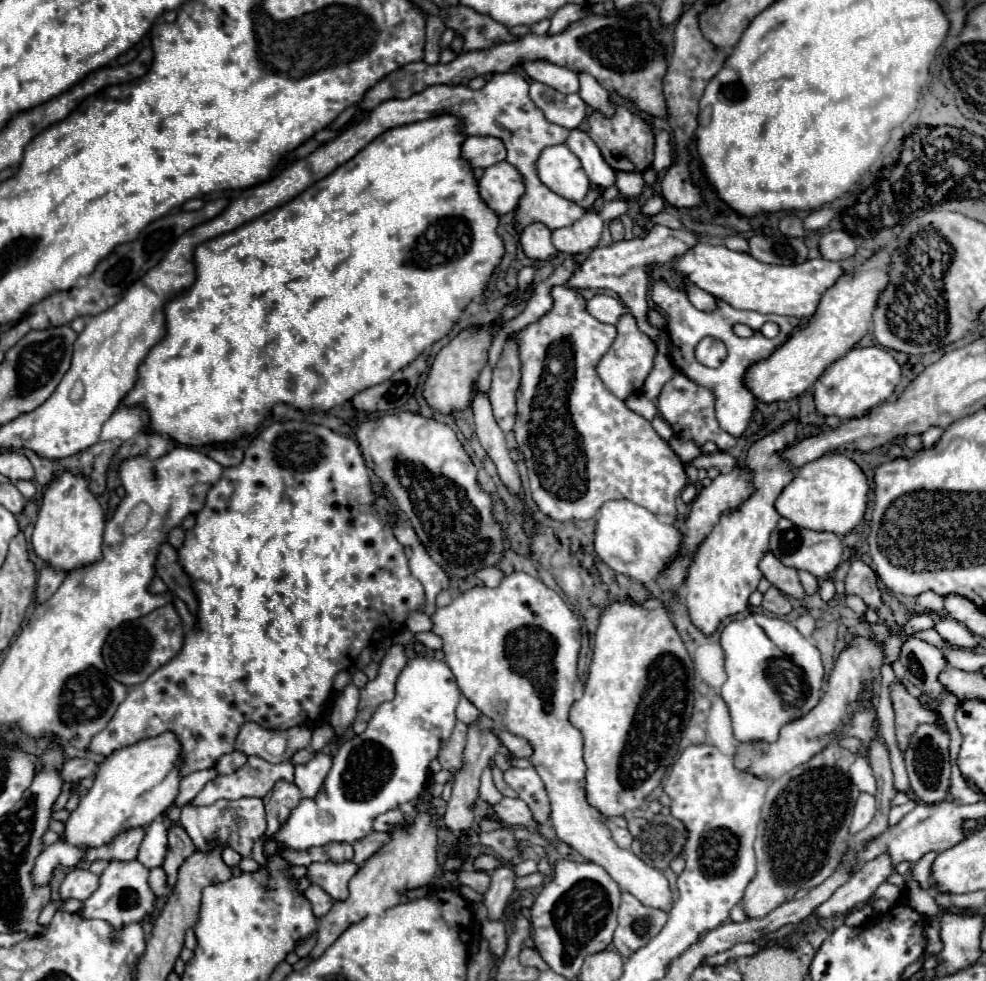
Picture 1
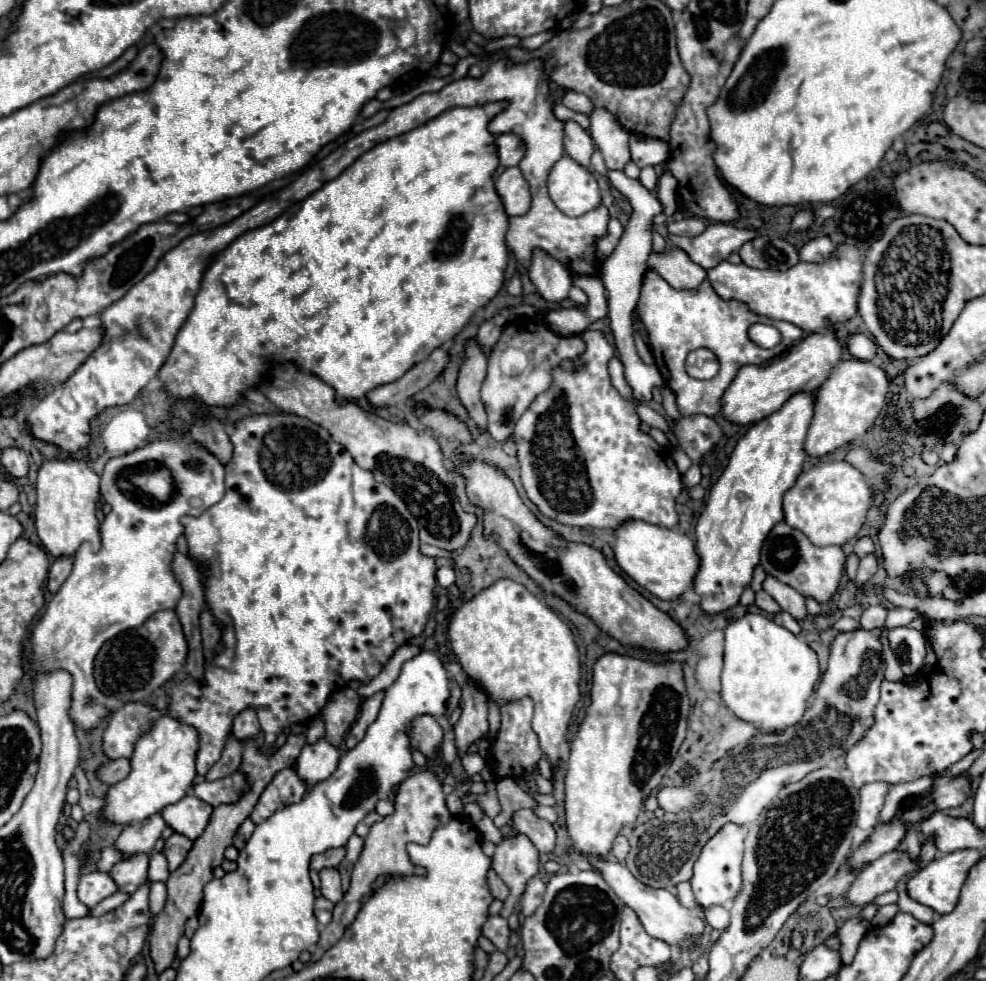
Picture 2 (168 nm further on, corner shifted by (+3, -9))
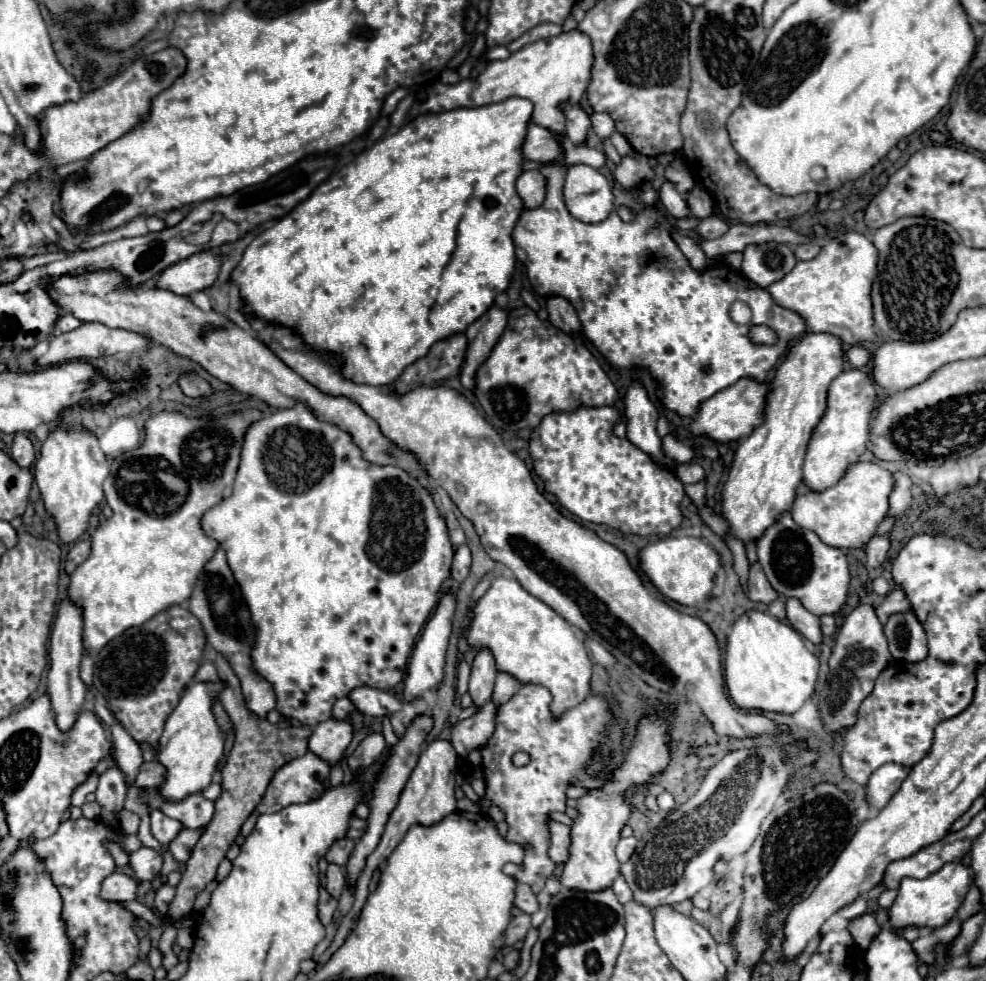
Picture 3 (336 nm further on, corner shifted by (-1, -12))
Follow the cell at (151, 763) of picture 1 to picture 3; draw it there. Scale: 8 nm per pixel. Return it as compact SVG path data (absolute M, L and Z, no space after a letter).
M192 683L180 697L178 707L170 713L164 723L164 733L158 741L156 759L166 767L164 783L158 787L158 797L164 801L182 801L188 795L200 793L210 785L216 773L218 759L224 751L224 737L210 713L210 701L220 693L220 683Z

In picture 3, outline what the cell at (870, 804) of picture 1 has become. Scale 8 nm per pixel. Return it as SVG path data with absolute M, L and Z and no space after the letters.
M882 765L882 769L876 769L866 785L868 805L876 809L886 807L890 797L900 789L906 775L908 769L902 769L902 765Z

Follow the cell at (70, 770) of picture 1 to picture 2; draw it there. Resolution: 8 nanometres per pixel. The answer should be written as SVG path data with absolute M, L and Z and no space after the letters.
M118 758L118 760L110 760L108 764L104 764L98 772L98 776L106 782L106 784L118 784L120 780L124 780L130 774L130 760L128 758Z

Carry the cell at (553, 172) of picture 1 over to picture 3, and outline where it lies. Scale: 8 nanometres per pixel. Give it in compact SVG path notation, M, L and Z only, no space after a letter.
M570 165L564 183L564 203L582 223L600 223L614 211L614 196L606 177L588 165Z

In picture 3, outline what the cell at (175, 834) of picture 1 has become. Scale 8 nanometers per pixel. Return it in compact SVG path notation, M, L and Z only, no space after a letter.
M182 829L182 831L178 833L178 837L170 843L170 851L172 851L172 855L174 855L174 859L176 859L178 863L186 863L186 861L188 861L190 851L192 851L192 847L196 845L196 841L200 839L200 835L202 835L202 831Z

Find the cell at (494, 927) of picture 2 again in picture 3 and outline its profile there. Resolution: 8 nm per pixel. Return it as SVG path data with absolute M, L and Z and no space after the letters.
M520 913L520 915L512 917L508 927L506 927L506 933L504 933L506 935L506 945L514 945L514 943L522 941L526 937L528 927L530 927L530 915Z

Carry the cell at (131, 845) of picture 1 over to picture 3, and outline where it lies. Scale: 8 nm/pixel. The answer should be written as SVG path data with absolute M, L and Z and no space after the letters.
M152 811L150 813L150 829L152 829L152 835L162 845L168 845L178 835L178 831L182 829L182 823L166 817L162 811Z

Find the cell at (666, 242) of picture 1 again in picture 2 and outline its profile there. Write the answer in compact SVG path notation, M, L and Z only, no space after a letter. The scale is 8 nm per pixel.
M710 224L700 236L670 236L670 242L688 252L692 262L700 264L704 270L710 270L724 262L732 252L738 252L740 246L752 238L756 238L756 232L752 230L736 228L732 224Z

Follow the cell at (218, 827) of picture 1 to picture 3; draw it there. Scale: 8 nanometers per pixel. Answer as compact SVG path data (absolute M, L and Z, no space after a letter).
M194 793L180 803L170 803L170 801L162 803L160 811L164 815L180 821L182 827L186 827L186 829L204 829L208 825L208 821L212 819L214 803L204 799L200 793Z

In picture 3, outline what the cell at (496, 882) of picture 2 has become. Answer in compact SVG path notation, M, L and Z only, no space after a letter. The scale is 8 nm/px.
M516 883L516 897L514 897L514 905L518 909L522 909L524 913L534 913L538 909L538 901L536 895L532 893L532 889L524 883Z

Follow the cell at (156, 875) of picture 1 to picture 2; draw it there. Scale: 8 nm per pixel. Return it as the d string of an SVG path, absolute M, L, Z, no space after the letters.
M154 882L150 888L150 912L158 914L166 902L166 886L162 882Z

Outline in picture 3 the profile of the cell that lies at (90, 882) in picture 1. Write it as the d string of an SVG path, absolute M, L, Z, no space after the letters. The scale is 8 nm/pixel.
M112 873L104 879L100 897L104 901L132 901L136 897L136 887L138 883L132 877L124 873Z

